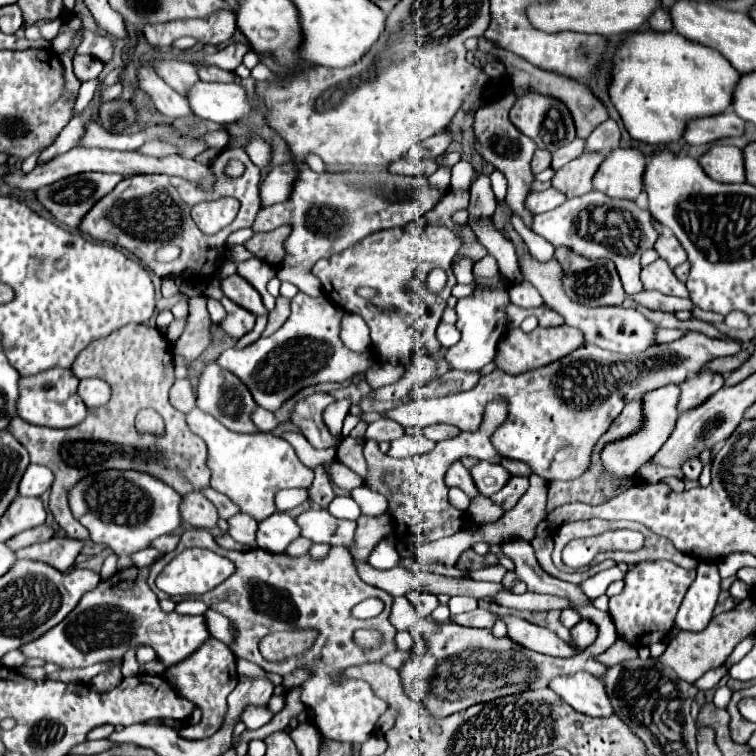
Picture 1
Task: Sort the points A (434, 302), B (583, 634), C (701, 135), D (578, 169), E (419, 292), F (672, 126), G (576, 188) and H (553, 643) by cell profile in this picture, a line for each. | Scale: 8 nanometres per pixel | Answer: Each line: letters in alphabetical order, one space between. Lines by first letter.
A E
B
C
D G
F
H

